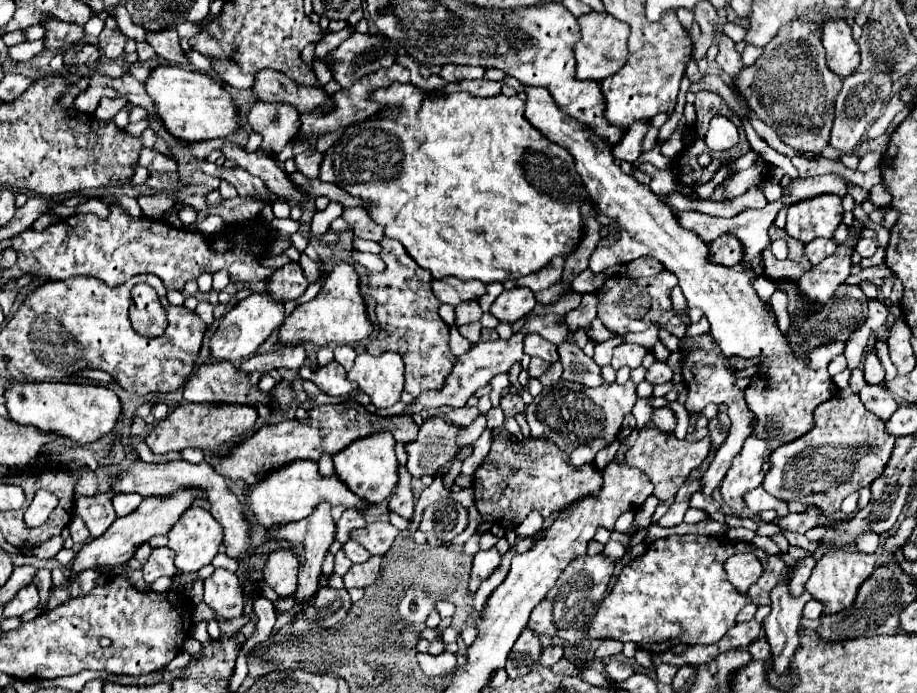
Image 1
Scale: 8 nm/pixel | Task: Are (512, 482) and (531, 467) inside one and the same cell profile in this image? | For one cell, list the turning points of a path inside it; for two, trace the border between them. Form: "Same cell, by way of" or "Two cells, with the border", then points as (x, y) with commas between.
Same cell, by way of (521, 476)

